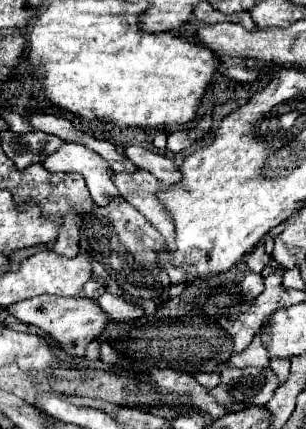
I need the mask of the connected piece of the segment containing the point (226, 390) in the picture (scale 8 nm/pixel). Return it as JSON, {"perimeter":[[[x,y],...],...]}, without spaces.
{"perimeter":[[[228,367],[222,371],[220,379],[222,383],[208,393],[228,411],[264,407],[280,385],[270,367]]]}

